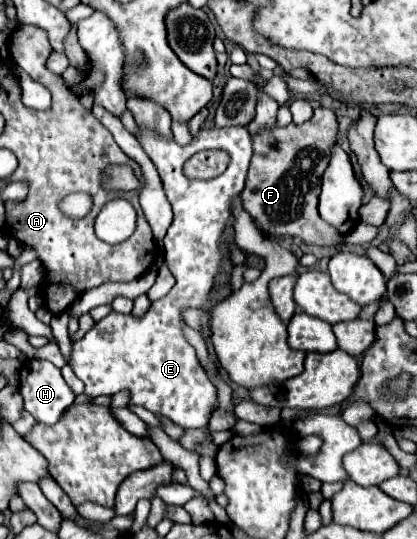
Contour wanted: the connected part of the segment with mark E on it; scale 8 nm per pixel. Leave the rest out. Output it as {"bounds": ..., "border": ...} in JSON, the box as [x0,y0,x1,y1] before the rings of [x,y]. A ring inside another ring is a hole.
{"bounds":[70,128,252,428],"border":[[[140,128],[140,144],[144,146],[146,154],[150,156],[150,160],[154,162],[166,196],[172,204],[174,210],[174,222],[168,228],[168,234],[164,238],[164,258],[166,264],[170,264],[170,272],[176,278],[174,288],[168,292],[168,296],[156,300],[150,304],[150,310],[142,316],[142,318],[134,318],[134,316],[124,316],[118,312],[110,312],[106,318],[102,318],[100,322],[96,322],[88,334],[76,342],[72,342],[72,352],[70,352],[70,366],[74,370],[74,374],[86,384],[86,394],[96,398],[102,394],[116,394],[120,390],[130,390],[130,404],[138,404],[148,408],[150,412],[158,412],[166,418],[170,418],[172,422],[176,422],[182,428],[204,428],[216,408],[216,388],[214,384],[208,380],[204,368],[200,366],[198,358],[196,358],[196,350],[186,342],[184,334],[182,334],[182,308],[200,308],[202,302],[206,300],[210,288],[214,286],[214,278],[218,274],[220,268],[220,248],[218,244],[222,242],[224,230],[230,222],[232,216],[232,196],[240,194],[244,188],[244,180],[246,180],[246,172],[248,172],[248,162],[252,158],[252,138],[248,134],[246,128],[212,128],[212,130],[200,130],[200,134],[196,138],[192,138],[192,142],[188,146],[178,146],[174,140],[166,140],[156,136],[154,132]],[[208,148],[222,148],[228,152],[230,162],[228,168],[216,176],[214,180],[192,180],[186,178],[182,172],[184,162],[194,156],[200,150],[208,150]]]}

